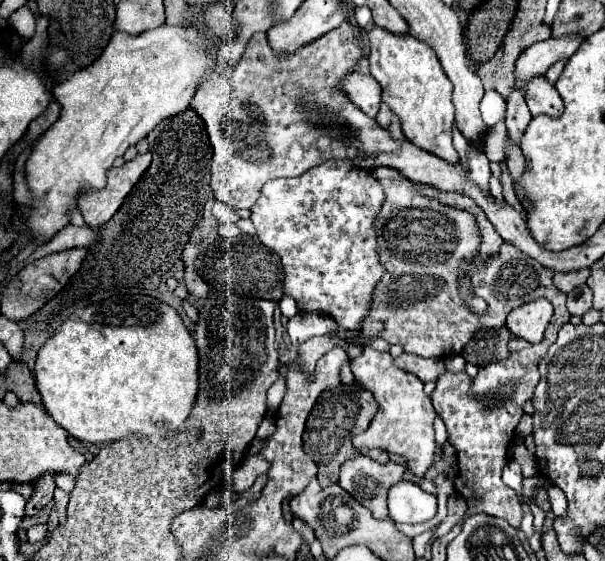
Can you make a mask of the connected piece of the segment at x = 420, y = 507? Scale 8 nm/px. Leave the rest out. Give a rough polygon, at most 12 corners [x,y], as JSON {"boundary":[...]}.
{"boundary":[[410,480],[388,490],[394,522],[434,518],[436,496]]}

